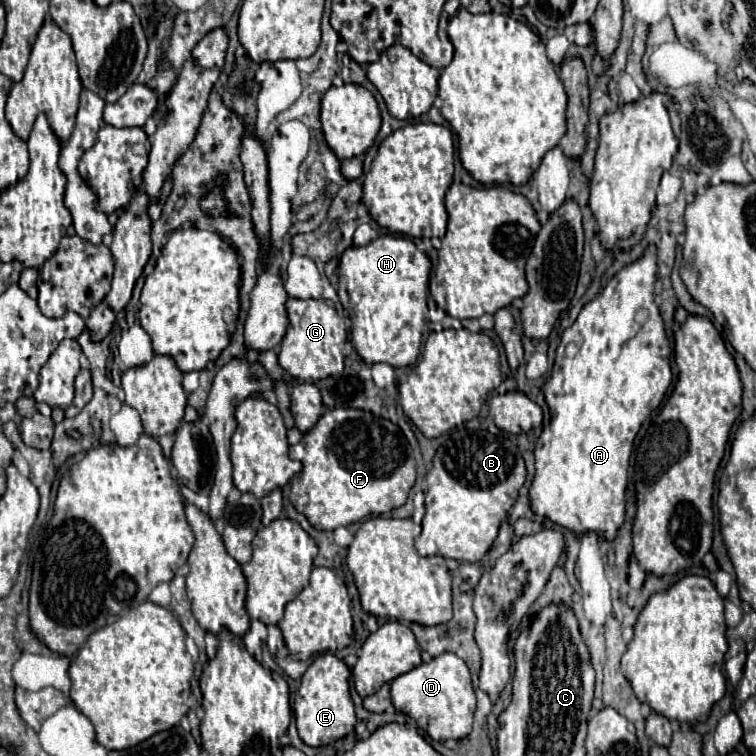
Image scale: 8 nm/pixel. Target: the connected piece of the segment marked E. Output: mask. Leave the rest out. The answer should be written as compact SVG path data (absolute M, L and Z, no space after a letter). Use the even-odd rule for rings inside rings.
M319 654L303 674L293 710L295 710L299 738L307 746L327 746L353 732L355 708L349 694L349 676L351 672L347 664L335 658L333 654Z

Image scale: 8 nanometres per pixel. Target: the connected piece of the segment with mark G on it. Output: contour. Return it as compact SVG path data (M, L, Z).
M289 298L287 304L289 328L279 350L279 366L299 382L317 382L321 378L339 374L343 370L343 344L347 342L347 328L343 318L325 300Z

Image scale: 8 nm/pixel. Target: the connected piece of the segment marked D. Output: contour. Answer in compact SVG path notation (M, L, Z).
M445 652L433 658L431 662L397 676L391 682L391 698L395 710L413 718L417 726L425 730L435 742L445 742L449 738L461 740L471 732L475 712L475 692L471 686L469 668L457 654Z

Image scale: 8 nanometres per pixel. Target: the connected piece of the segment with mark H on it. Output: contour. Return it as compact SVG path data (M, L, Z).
M379 236L367 246L351 246L343 252L339 262L338 289L339 300L351 317L351 340L357 354L365 364L385 362L395 368L405 368L417 362L424 343L423 330L427 330L427 297L429 292L429 272L431 260L417 250L417 246L403 236Z

